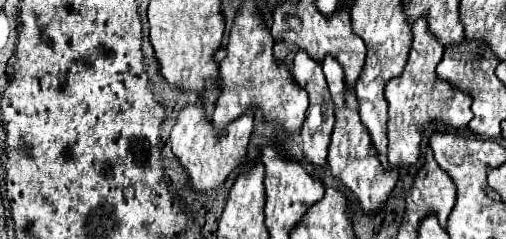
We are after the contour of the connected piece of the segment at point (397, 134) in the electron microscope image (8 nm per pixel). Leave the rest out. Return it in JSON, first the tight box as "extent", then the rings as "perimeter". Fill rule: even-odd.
{"extent":[385,19,473,165],"perimeter":[[[417,19],[413,23],[413,43],[409,51],[407,65],[399,77],[393,77],[385,85],[385,99],[389,103],[389,119],[387,119],[387,139],[389,139],[389,153],[387,161],[391,165],[411,165],[419,159],[421,149],[421,135],[431,119],[443,119],[447,125],[455,129],[467,127],[473,119],[471,113],[471,97],[457,89],[455,85],[437,77],[437,65],[443,55],[443,45],[427,31],[427,21]]]}

